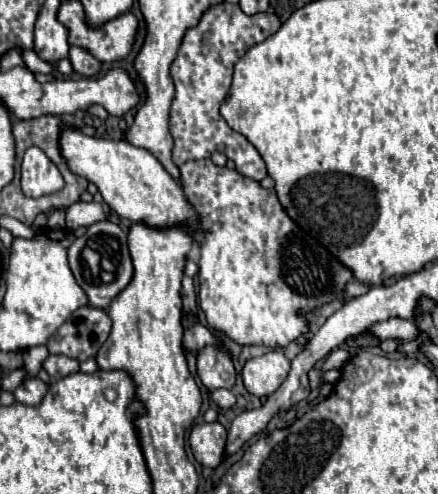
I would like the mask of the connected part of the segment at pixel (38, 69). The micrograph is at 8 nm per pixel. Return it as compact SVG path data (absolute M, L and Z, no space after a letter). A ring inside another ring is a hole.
M22 49L22 59L24 59L24 63L26 63L26 67L32 71L32 73L44 73L44 75L48 75L48 73L52 73L52 65L50 63L46 63L46 61L42 61L34 51L30 51L30 49Z

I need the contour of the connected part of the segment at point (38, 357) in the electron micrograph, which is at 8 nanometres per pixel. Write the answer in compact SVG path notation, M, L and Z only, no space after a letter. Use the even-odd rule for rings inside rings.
M42 345L42 347L34 347L34 349L28 349L24 351L22 359L24 359L24 371L28 373L28 377L36 377L38 371L42 369L42 363L44 359L48 357L48 349Z

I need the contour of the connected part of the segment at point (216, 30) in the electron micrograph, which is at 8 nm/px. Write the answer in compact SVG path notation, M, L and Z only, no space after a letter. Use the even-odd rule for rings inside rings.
M220 3L210 7L200 23L190 29L182 41L178 57L172 65L172 79L176 85L174 101L170 107L170 133L174 137L172 159L182 165L190 159L210 157L214 151L224 151L236 163L236 171L254 181L262 181L268 171L260 153L248 143L248 139L228 127L218 113L220 103L228 95L232 83L232 71L236 61L256 43L274 35L280 29L280 19L274 13L258 13L258 17L246 17L238 5Z

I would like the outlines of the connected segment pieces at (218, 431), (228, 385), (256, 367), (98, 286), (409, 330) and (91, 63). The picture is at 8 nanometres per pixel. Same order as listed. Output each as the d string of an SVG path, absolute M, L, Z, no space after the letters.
M200 423L190 431L190 447L198 463L218 467L224 459L226 429L220 423Z
M206 345L196 353L198 377L208 389L232 389L236 381L236 371L228 353L216 345Z
M268 351L260 357L248 359L242 367L244 387L256 397L272 395L288 377L290 361L282 351Z
M110 221L94 223L88 227L86 235L74 239L74 243L68 249L68 261L76 277L76 283L82 287L82 291L88 297L88 305L98 309L108 309L112 299L132 281L134 273L132 259L128 253L126 233Z
M392 317L388 321L380 321L374 323L368 333L372 333L374 337L378 337L380 341L386 339L396 339L398 343L406 343L406 341L414 341L420 335L420 329L414 325L414 321L406 321L406 319L398 319Z
M70 47L68 59L72 63L72 69L84 77L94 77L100 73L100 61L90 57L90 53L86 53L84 49L78 47Z

